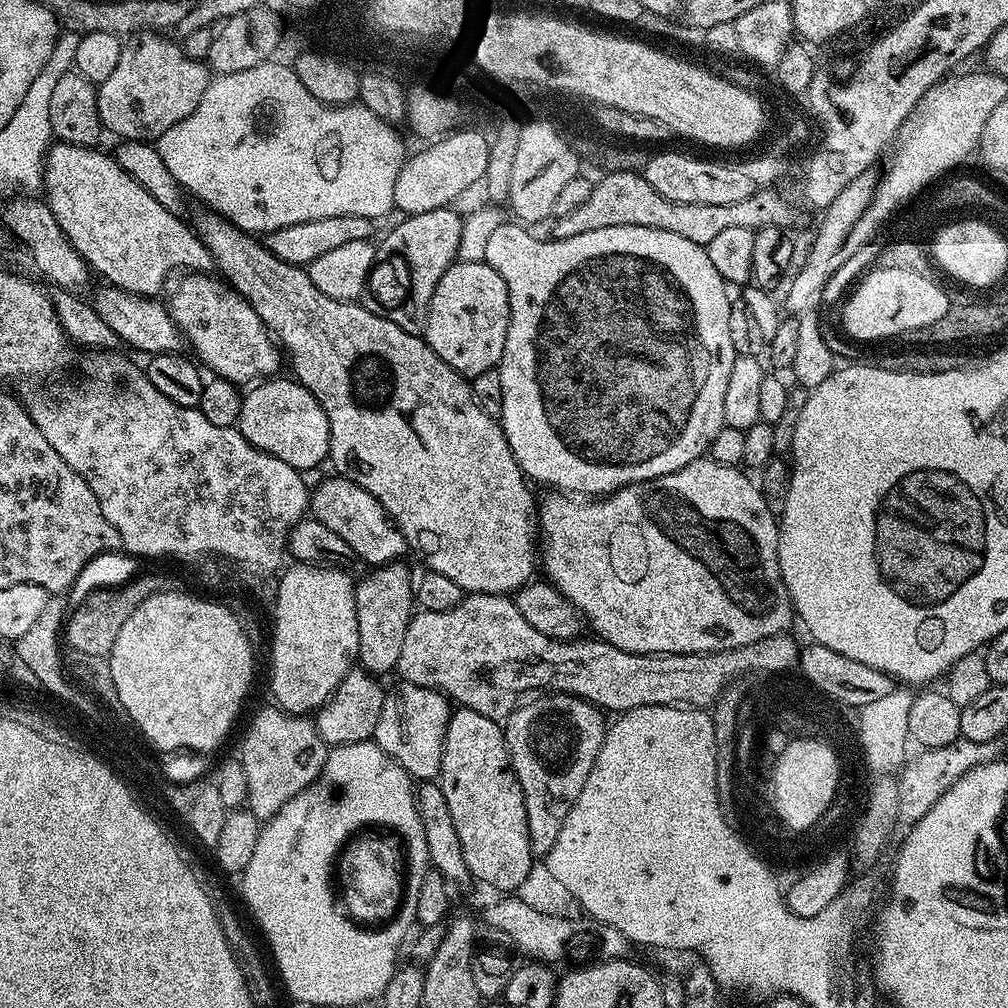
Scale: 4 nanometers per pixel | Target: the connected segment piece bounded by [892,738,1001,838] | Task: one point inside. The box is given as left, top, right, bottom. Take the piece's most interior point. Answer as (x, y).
(924, 780)

